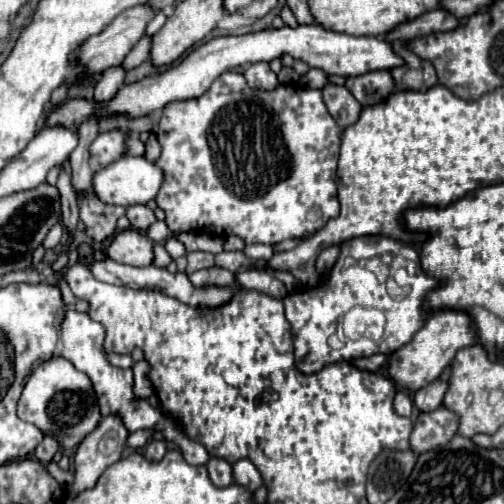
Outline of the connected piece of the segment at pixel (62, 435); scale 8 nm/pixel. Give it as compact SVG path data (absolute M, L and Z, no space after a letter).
M54 356L48 362L42 362L30 374L18 400L18 416L20 420L38 426L44 434L56 436L64 448L78 446L102 420L90 378L76 370L72 362L64 360L62 356Z

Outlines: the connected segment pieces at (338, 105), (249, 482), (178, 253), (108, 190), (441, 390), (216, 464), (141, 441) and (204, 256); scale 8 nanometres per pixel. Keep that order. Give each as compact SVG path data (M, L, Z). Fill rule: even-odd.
M328 84L328 86L324 86L322 94L324 94L324 102L326 102L332 118L338 122L338 126L342 130L358 120L362 106L358 104L358 100L350 94L350 90L346 86Z
M240 460L234 464L234 482L248 488L248 490L258 490L262 486L262 476L256 470L256 466L250 460Z
M168 238L168 242L166 242L166 250L170 252L170 256L172 256L174 260L186 256L186 246L184 246L180 240L176 240L176 238Z
M122 156L120 160L106 166L102 172L94 174L92 186L98 198L106 204L120 204L120 206L134 206L134 204L148 204L156 198L160 186L164 184L164 172L156 162L146 160L144 156Z
M434 380L432 384L424 386L422 390L418 390L418 392L414 394L414 404L416 404L418 410L422 410L422 412L432 412L432 410L436 410L436 408L442 404L446 390L448 390L448 382Z
M212 456L212 458L208 460L206 468L208 468L210 480L212 480L216 486L230 486L230 484L232 484L232 464L230 464L230 462Z
M140 430L140 432L132 432L126 440L126 446L130 448L140 448L146 444L146 440L152 436L152 430Z
M190 252L186 274L192 274L200 268L210 268L210 266L214 266L214 254L212 252Z

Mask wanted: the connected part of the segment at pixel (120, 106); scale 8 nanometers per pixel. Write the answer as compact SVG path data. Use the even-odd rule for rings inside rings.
M320 24L298 26L298 28L284 26L280 30L264 30L264 32L244 34L244 36L220 36L198 46L178 66L172 66L166 72L148 76L140 82L122 86L110 102L98 104L98 102L86 102L84 98L76 98L76 100L64 102L62 106L56 106L50 112L46 126L60 124L66 128L78 128L92 114L100 114L102 118L116 112L128 114L128 116L154 114L154 112L160 112L172 100L188 100L188 98L202 96L222 72L232 70L234 66L246 66L252 62L270 62L274 58L280 58L282 54L290 54L296 60L304 60L310 68L320 68L328 74L340 74L344 78L360 76L372 70L392 70L404 64L404 60L396 52L396 46L392 46L382 38L348 36L348 34L326 30Z

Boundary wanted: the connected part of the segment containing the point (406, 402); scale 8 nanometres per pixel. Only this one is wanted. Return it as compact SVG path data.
M398 392L396 398L394 398L394 410L400 414L400 416L410 416L412 414L412 398L404 392Z

